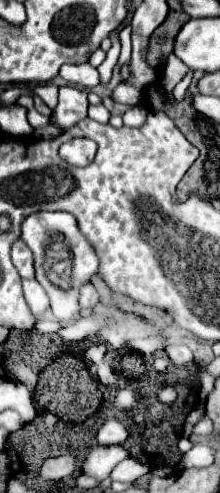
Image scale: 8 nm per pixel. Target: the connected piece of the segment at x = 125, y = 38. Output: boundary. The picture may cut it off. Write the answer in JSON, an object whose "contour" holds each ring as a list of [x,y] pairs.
{"contour":[[[125,27],[121,33],[121,57],[119,63],[127,63],[131,59],[131,27]]]}

